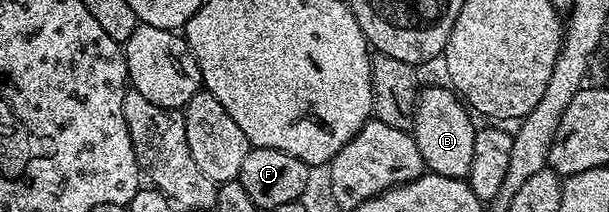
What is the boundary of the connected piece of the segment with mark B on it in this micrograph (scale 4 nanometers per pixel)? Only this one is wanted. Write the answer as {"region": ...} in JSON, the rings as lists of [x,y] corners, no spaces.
{"region":[[[434,85],[431,89],[423,88],[418,95],[418,106],[414,112],[413,135],[416,147],[420,147],[420,155],[422,156],[423,166],[429,172],[436,175],[444,175],[445,177],[461,177],[469,178],[470,168],[472,167],[472,147],[476,143],[474,131],[476,121],[472,116],[471,110],[467,108],[461,97],[449,87]]]}

